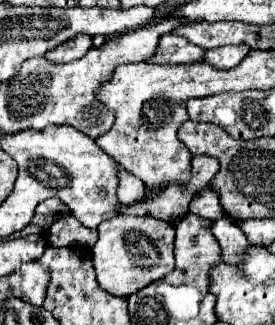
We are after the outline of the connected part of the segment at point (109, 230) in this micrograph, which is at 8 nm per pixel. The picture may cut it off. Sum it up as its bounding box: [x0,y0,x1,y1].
[91,214,175,296]

